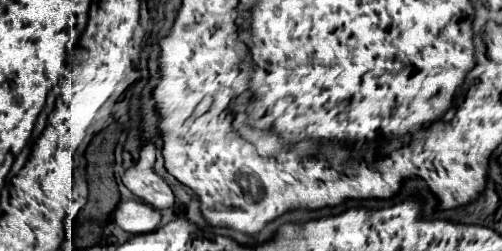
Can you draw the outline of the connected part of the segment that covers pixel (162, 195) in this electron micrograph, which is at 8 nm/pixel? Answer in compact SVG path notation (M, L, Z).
M153 143L145 145L138 162L124 172L122 182L138 200L158 210L164 210L174 204L174 194L170 186L154 172L156 150L157 147Z

